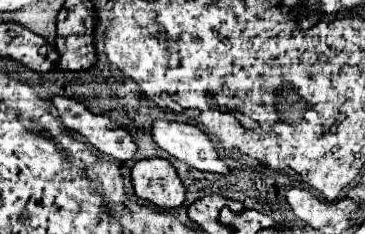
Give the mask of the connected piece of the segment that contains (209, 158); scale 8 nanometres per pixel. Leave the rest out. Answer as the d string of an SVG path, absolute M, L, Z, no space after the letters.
M153 120L151 136L159 148L191 168L219 174L229 172L229 168L217 156L211 140L193 124Z

